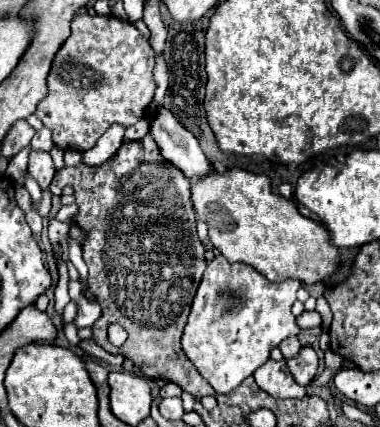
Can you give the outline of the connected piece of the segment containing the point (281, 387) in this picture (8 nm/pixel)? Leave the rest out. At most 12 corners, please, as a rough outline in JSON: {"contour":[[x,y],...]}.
{"contour":[[269,359],[253,379],[271,397],[307,395],[285,359]]}

